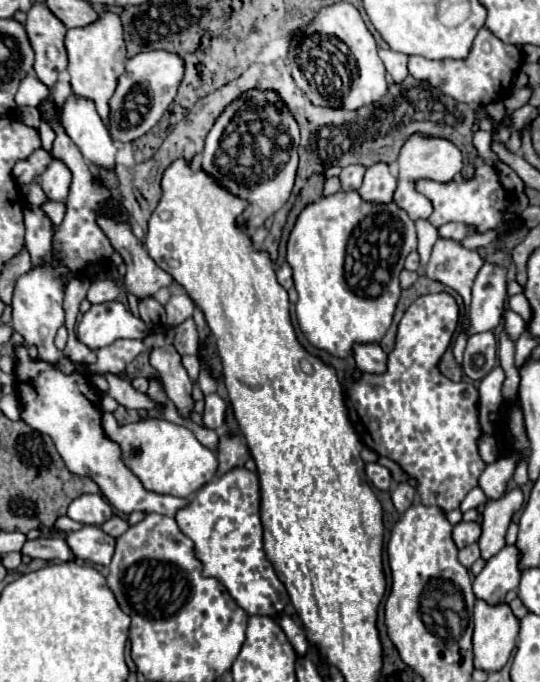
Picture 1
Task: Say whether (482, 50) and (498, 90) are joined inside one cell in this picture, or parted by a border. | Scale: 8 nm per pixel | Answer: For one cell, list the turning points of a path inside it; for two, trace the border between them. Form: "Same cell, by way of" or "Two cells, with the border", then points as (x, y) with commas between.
Same cell, by way of (496, 86)

